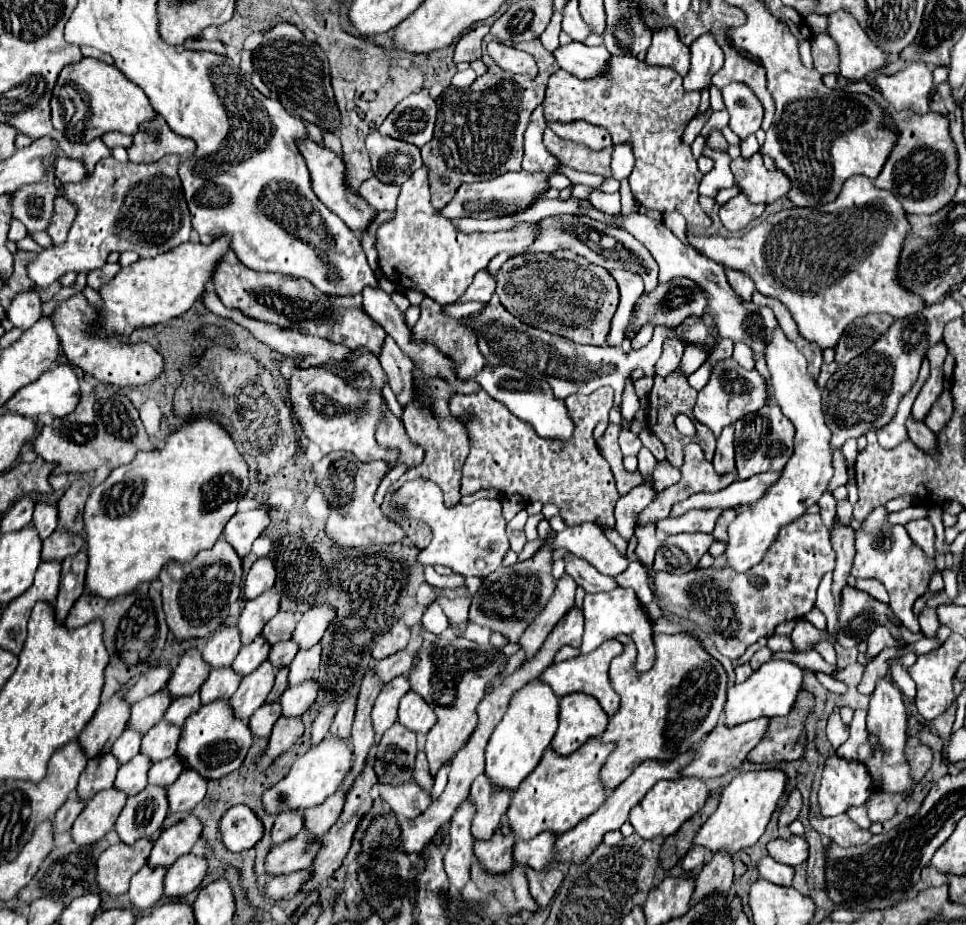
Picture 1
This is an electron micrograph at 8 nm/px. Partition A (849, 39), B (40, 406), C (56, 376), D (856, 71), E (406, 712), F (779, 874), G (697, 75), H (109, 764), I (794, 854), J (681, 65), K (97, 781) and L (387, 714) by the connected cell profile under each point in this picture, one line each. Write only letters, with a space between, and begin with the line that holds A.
A D
B C
E
F
G
H K
I
J
L

